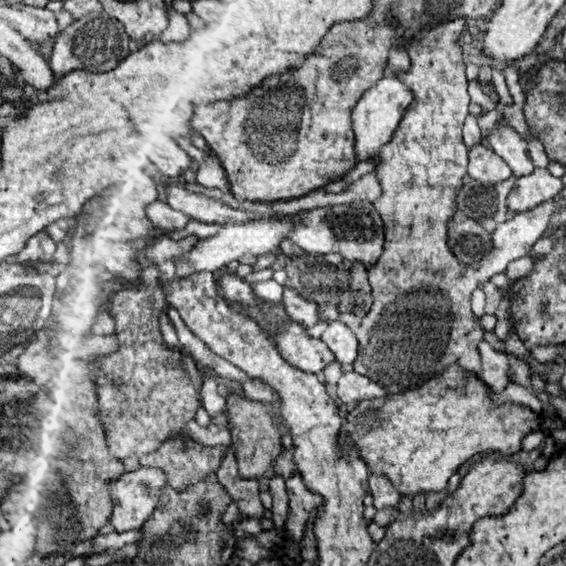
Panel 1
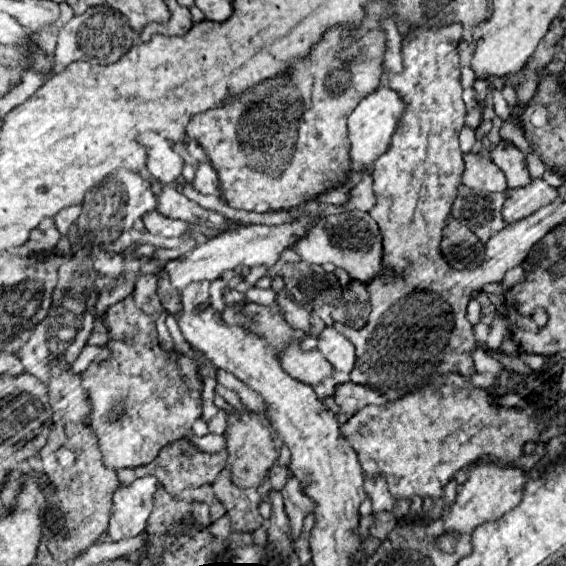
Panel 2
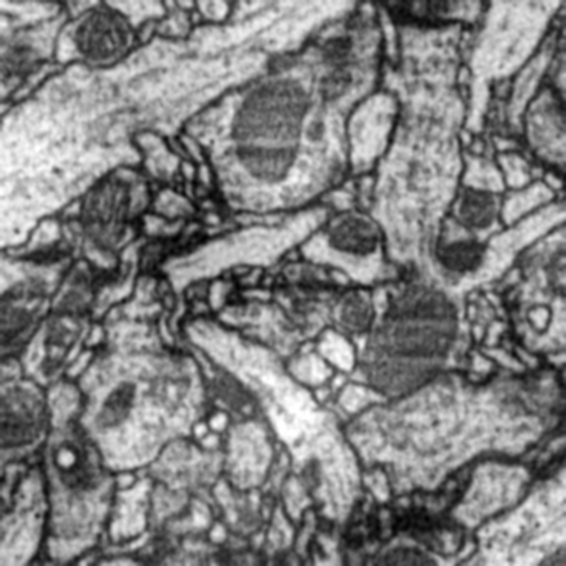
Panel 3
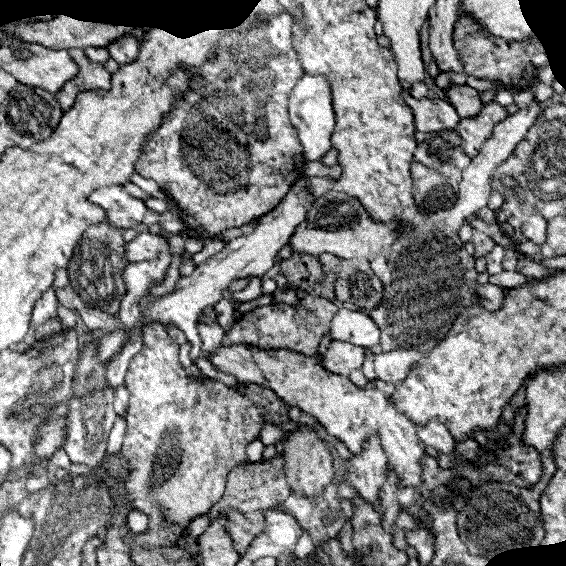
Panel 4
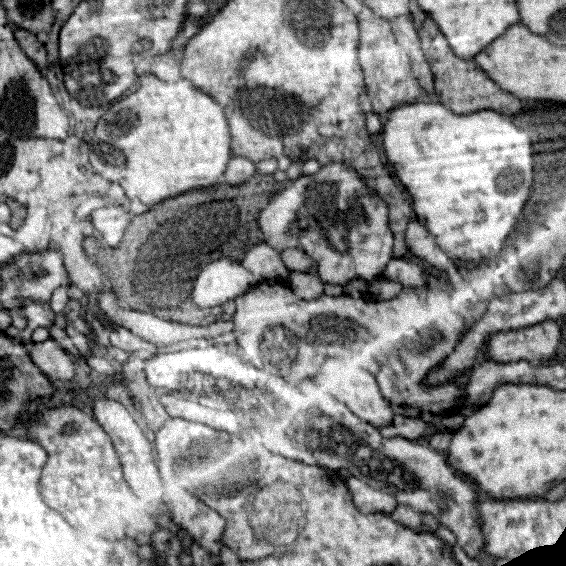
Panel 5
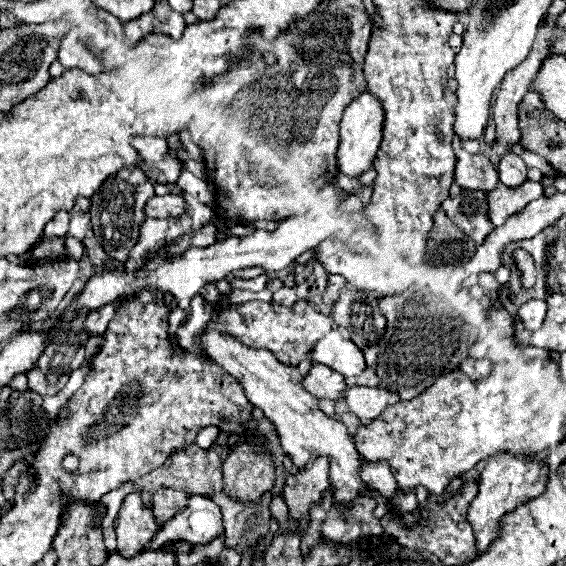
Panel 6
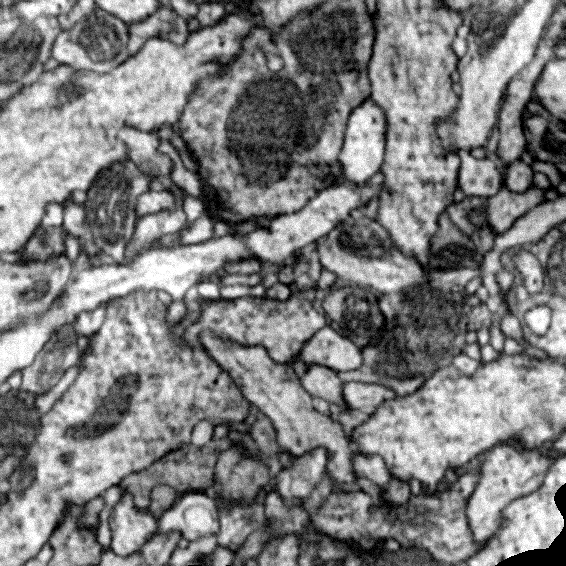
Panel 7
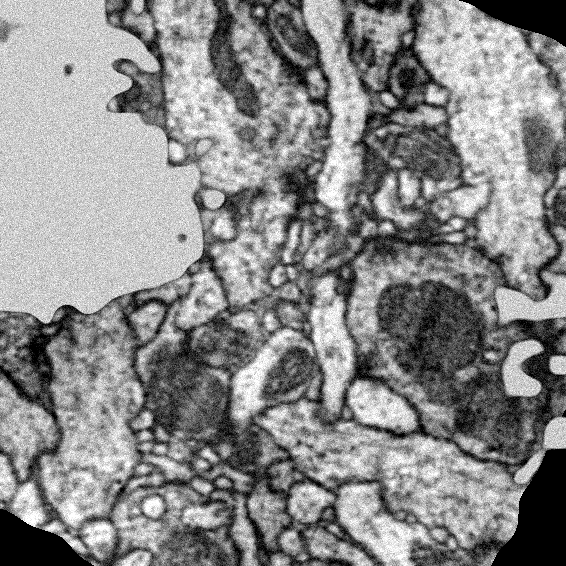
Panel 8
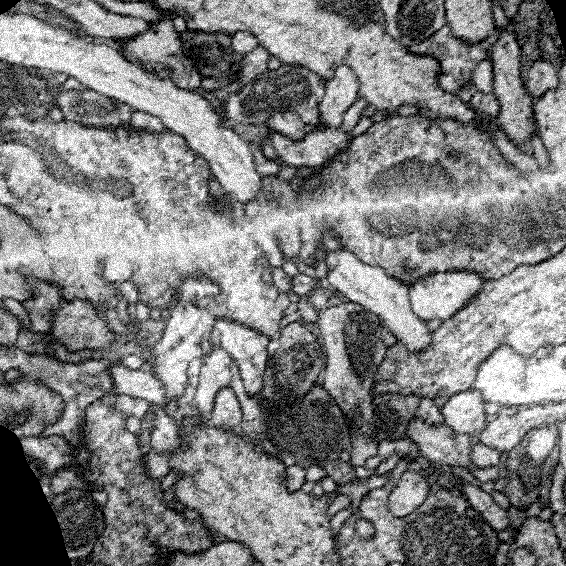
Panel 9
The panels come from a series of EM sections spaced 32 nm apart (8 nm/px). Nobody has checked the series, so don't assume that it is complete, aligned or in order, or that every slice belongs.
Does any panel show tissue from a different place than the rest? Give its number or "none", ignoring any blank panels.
5

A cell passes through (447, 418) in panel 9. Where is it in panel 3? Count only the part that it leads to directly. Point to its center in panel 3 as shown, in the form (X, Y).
(482, 174)

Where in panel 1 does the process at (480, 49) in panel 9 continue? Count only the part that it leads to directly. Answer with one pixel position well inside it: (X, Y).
(179, 29)

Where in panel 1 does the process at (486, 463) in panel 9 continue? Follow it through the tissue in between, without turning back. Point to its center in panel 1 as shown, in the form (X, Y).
(508, 144)

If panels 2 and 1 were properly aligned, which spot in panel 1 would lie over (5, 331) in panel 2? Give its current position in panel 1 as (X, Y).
(2, 339)

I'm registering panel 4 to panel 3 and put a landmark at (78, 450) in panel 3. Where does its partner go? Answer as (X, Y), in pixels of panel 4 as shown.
(147, 510)

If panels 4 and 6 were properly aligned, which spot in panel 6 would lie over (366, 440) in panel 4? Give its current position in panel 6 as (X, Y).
(313, 463)

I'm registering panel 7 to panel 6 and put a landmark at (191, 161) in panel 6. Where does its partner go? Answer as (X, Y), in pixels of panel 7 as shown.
(185, 157)

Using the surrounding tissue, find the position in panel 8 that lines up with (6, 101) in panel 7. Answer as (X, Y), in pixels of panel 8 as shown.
(555, 94)

